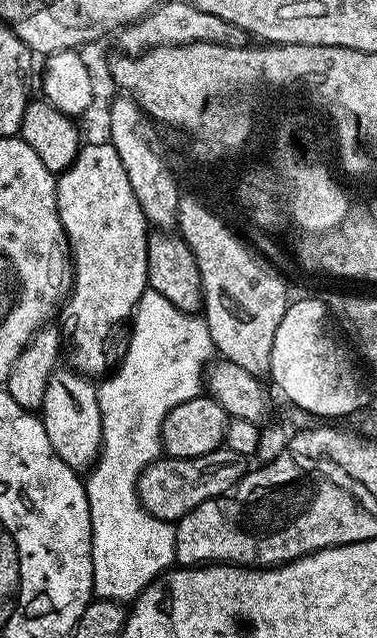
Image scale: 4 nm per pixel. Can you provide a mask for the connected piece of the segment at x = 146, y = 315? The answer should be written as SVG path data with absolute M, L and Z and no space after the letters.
M148 289L140 297L132 326L134 328L130 331L130 344L126 347L126 356L123 357L118 372L116 367L113 374L97 384L102 418L102 450L98 452L98 458L94 466L89 468L88 478L85 480L92 521L94 595L100 599L113 599L120 604L137 599L138 594L153 579L175 566L175 524L152 517L152 513L142 508L138 499L138 478L148 464L163 454L162 422L166 415L176 409L176 405L199 395L204 387L208 364L216 355L212 333L208 333L205 318L198 313L176 309L176 305L168 301L168 297L160 297L160 293L155 291Z

